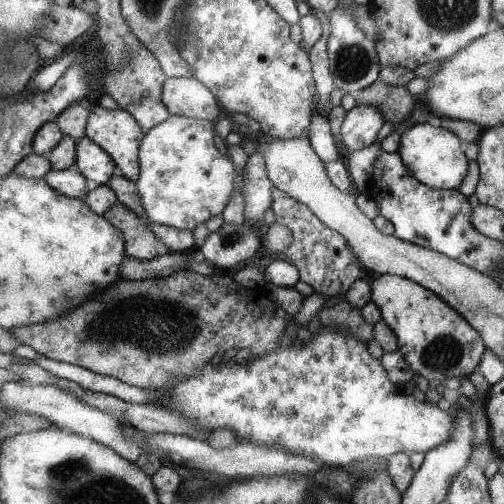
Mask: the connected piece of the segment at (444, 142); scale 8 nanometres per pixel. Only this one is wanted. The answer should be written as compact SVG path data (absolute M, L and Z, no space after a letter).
M426 122L408 128L400 138L399 154L408 170L421 184L438 190L457 190L468 174L468 159L462 140L439 124Z

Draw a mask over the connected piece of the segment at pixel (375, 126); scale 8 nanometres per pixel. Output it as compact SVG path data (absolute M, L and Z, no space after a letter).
M356 105L347 112L340 131L336 134L337 144L352 153L372 146L378 132L386 129L384 118L374 106Z

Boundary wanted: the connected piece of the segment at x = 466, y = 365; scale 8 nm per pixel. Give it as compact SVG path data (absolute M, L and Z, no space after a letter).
M372 275L369 284L371 302L378 306L381 320L394 332L399 351L415 375L436 385L448 378L466 378L475 372L486 346L480 334L448 302L416 281L397 275Z

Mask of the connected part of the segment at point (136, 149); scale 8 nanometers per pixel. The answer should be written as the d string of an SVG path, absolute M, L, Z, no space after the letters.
M99 105L93 108L88 116L85 137L100 145L113 158L116 162L117 173L135 182L140 178L141 173L140 147L144 130L140 128L136 118L125 109L107 110Z

